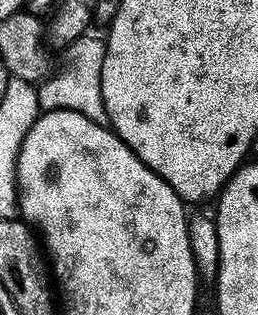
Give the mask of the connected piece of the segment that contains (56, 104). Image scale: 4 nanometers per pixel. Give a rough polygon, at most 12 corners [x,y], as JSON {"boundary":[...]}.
{"boundary":[[86,32],[37,86],[42,111],[109,126],[101,73],[105,38]]}

